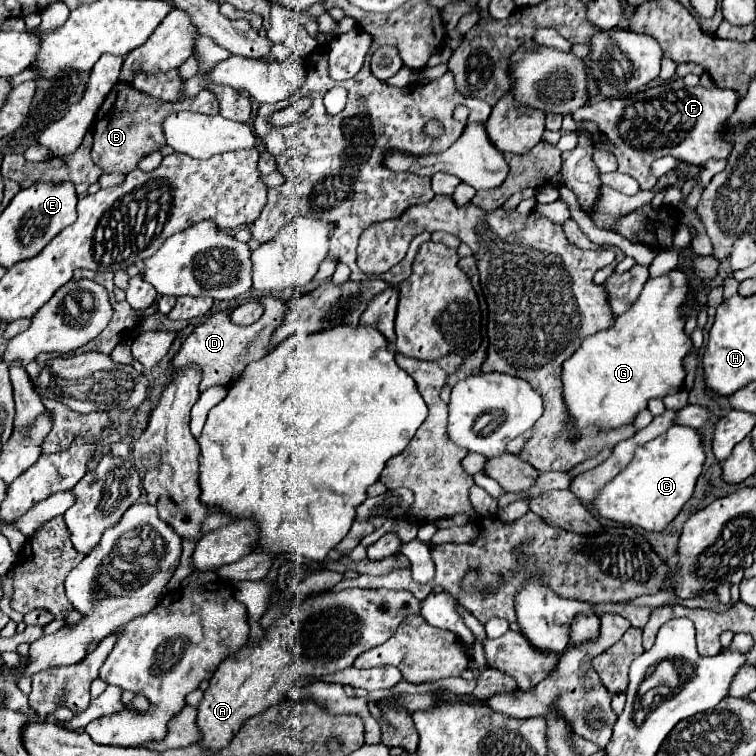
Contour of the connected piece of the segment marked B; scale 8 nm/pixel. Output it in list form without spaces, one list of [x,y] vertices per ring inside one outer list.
[[[117,83],[107,99],[103,101],[95,123],[93,123],[93,133],[95,133],[95,143],[93,143],[93,163],[99,165],[103,169],[103,173],[131,173],[139,159],[143,159],[145,155],[153,153],[153,151],[161,151],[167,143],[163,137],[163,119],[173,113],[173,111],[197,111],[197,113],[205,113],[205,115],[217,115],[217,99],[213,93],[205,93],[205,95],[197,95],[195,101],[187,99],[181,103],[165,103],[161,99],[149,97],[137,89],[133,89],[127,83]]]

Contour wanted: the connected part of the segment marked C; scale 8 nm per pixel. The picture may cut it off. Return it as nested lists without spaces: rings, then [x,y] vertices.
[[[673,425],[667,433],[639,447],[631,463],[609,481],[591,501],[595,511],[613,523],[641,527],[645,531],[663,531],[691,499],[697,477],[703,471],[703,445],[697,429]]]

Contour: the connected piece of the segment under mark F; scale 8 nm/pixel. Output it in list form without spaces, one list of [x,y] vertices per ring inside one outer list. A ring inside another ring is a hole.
[[[675,79],[629,97],[589,103],[575,111],[573,119],[577,123],[595,123],[599,133],[615,145],[615,157],[619,163],[617,171],[635,177],[641,189],[651,189],[655,185],[651,163],[659,157],[671,155],[689,165],[701,165],[709,159],[727,159],[733,145],[721,135],[721,129],[735,111],[735,105],[737,93],[731,89],[705,89],[701,85],[687,87],[683,79]]]

